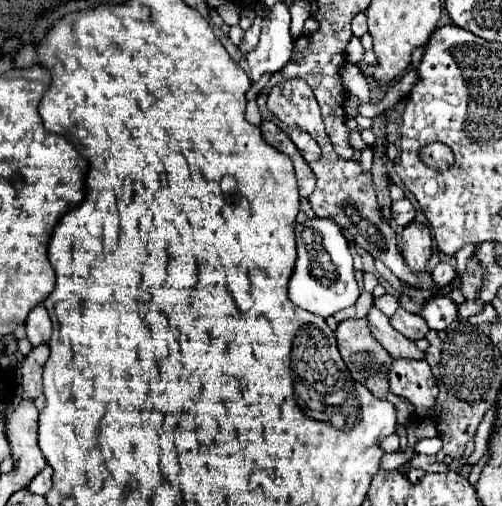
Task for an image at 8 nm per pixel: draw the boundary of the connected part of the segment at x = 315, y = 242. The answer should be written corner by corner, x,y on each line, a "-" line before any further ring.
308,218
306,222
296,224
296,246
298,260
288,286
290,300
322,318
328,318
342,308
354,306
360,290
354,280
352,254
340,228
326,218

